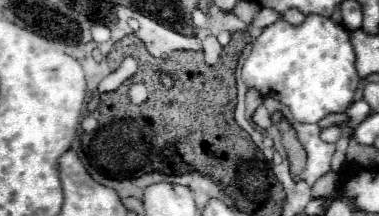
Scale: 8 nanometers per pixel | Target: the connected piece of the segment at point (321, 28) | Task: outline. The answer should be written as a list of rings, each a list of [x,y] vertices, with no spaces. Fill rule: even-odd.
[[[306,16],[300,26],[278,20],[262,30],[244,62],[242,80],[262,96],[272,96],[286,104],[298,122],[320,122],[326,114],[344,112],[352,104],[360,84],[354,62],[356,54],[348,30],[330,18]]]

